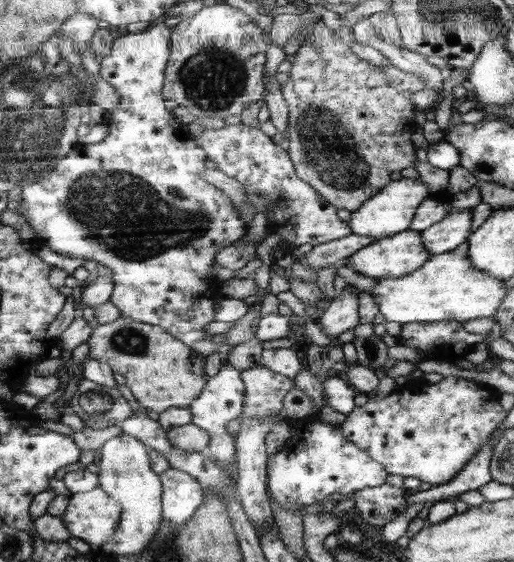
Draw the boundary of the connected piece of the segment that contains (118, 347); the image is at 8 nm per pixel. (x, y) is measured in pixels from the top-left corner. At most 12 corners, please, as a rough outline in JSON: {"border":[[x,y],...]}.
{"border":[[119,316],[88,357],[125,377],[145,411],[189,408],[206,357],[161,327]]}

